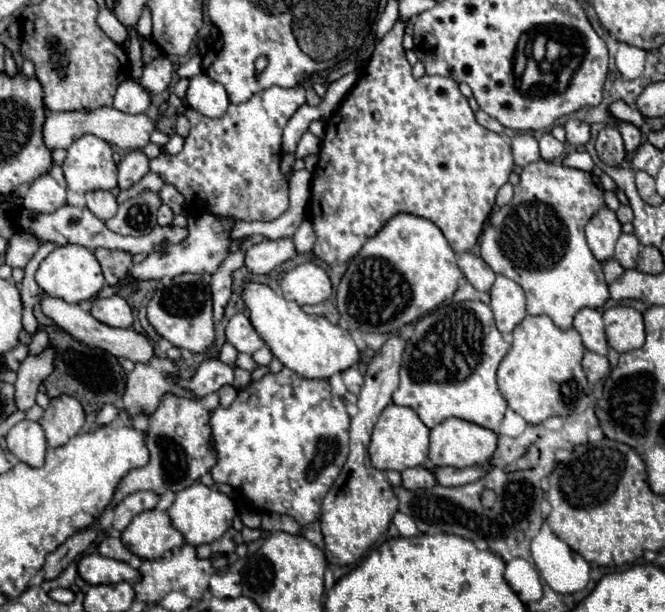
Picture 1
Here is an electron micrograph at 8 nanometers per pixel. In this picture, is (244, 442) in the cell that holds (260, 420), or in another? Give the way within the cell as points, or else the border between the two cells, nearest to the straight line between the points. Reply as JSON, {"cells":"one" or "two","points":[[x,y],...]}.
{"cells":"one","points":[[252,437]]}

